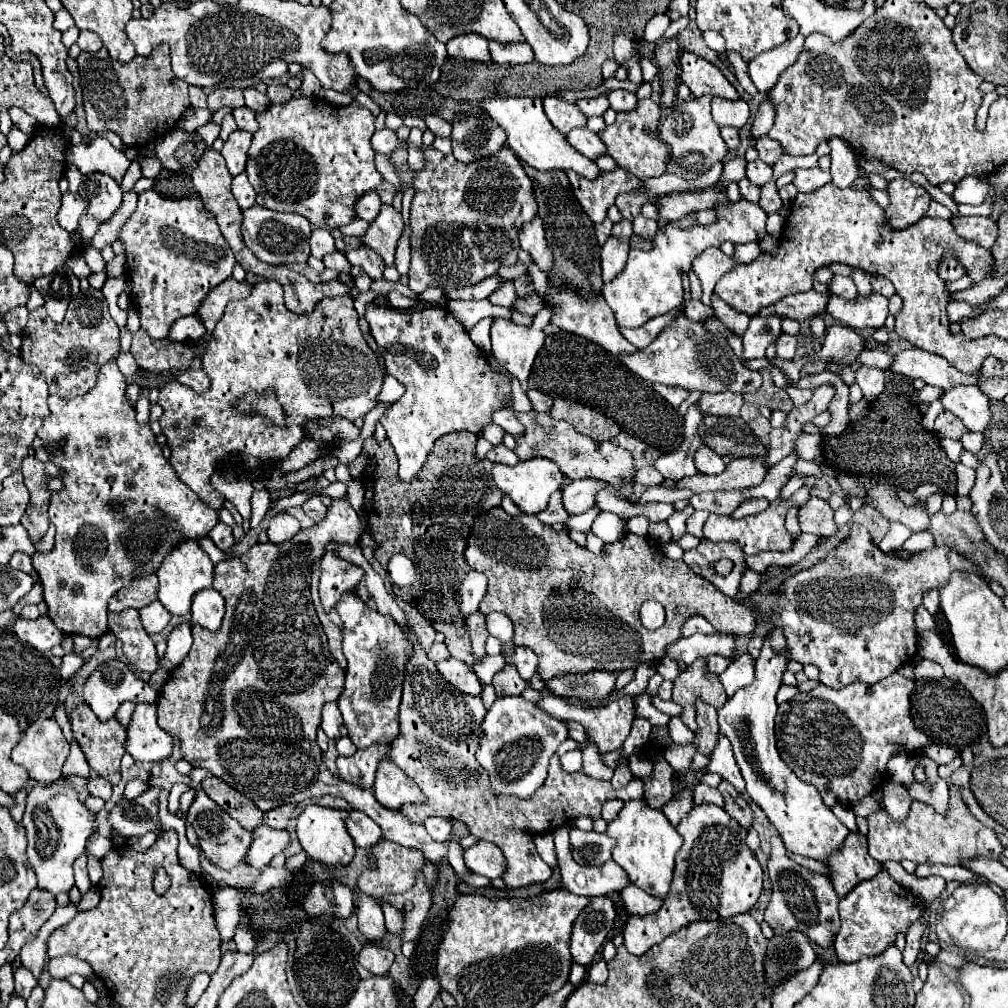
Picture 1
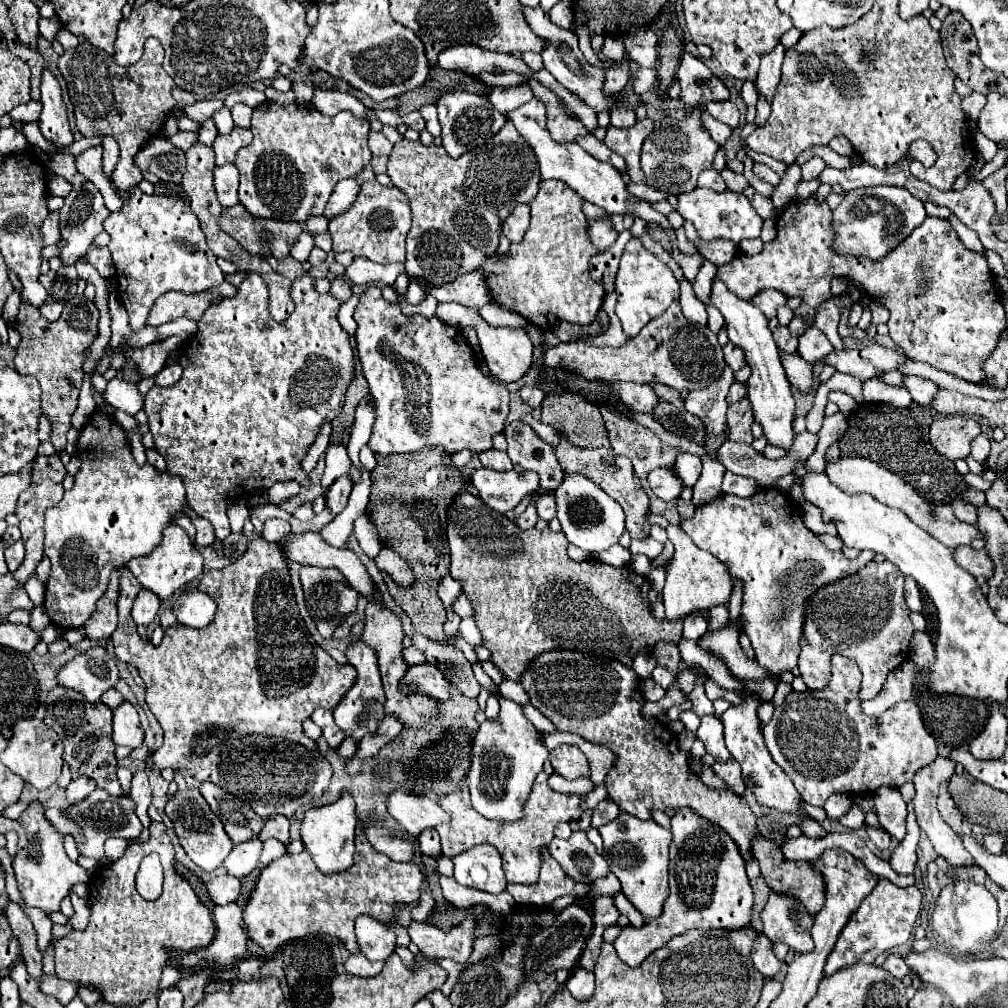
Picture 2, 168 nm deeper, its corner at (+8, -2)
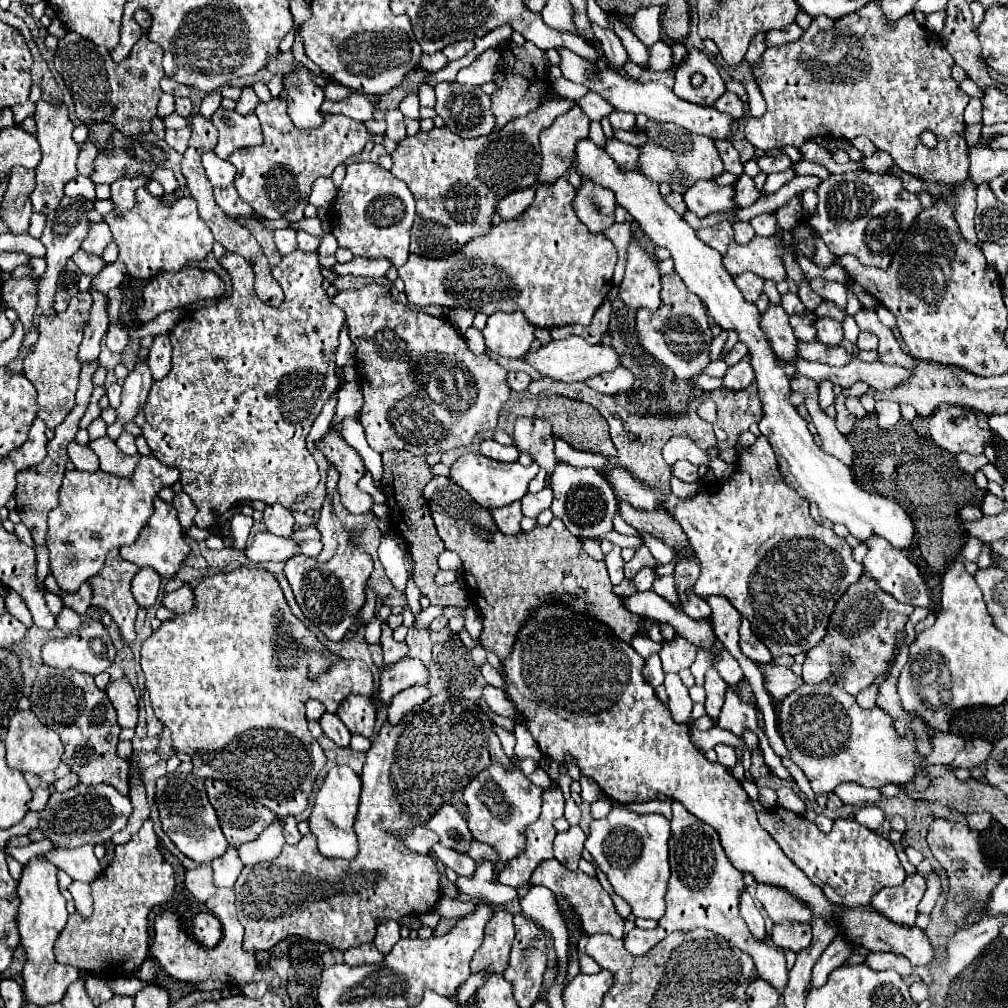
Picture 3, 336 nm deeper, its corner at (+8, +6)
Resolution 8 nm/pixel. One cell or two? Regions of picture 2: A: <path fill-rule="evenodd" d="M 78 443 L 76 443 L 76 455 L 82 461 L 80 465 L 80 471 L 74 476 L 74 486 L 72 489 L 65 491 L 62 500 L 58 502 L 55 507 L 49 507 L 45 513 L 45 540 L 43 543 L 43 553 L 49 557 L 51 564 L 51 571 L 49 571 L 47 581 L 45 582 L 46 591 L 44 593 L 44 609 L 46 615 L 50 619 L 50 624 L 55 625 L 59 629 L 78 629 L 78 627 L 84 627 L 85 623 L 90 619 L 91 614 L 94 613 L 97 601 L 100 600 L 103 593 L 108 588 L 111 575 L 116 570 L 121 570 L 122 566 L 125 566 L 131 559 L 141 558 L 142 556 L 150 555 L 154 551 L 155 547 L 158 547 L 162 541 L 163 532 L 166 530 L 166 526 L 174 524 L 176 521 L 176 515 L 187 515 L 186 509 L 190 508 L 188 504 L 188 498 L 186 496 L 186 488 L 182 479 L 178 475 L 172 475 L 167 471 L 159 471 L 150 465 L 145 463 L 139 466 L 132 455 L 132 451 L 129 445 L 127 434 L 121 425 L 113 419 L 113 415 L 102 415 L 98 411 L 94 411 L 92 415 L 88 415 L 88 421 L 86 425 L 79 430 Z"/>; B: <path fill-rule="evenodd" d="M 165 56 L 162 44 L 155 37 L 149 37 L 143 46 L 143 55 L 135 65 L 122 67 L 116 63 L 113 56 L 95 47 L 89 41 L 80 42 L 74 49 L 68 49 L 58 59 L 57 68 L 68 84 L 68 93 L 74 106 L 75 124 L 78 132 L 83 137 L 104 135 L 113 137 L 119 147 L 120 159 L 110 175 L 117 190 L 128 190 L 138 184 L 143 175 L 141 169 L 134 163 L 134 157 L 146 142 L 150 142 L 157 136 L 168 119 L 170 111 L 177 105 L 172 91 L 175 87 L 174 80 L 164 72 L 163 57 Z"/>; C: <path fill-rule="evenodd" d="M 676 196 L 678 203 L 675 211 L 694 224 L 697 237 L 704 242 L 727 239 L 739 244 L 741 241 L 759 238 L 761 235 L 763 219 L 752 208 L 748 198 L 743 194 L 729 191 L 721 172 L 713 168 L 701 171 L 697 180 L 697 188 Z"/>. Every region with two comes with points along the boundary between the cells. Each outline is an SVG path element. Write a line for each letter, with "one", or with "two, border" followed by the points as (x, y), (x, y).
A: one
B: one
C: two, border (726, 187), (721, 191), (705, 187), (697, 188)

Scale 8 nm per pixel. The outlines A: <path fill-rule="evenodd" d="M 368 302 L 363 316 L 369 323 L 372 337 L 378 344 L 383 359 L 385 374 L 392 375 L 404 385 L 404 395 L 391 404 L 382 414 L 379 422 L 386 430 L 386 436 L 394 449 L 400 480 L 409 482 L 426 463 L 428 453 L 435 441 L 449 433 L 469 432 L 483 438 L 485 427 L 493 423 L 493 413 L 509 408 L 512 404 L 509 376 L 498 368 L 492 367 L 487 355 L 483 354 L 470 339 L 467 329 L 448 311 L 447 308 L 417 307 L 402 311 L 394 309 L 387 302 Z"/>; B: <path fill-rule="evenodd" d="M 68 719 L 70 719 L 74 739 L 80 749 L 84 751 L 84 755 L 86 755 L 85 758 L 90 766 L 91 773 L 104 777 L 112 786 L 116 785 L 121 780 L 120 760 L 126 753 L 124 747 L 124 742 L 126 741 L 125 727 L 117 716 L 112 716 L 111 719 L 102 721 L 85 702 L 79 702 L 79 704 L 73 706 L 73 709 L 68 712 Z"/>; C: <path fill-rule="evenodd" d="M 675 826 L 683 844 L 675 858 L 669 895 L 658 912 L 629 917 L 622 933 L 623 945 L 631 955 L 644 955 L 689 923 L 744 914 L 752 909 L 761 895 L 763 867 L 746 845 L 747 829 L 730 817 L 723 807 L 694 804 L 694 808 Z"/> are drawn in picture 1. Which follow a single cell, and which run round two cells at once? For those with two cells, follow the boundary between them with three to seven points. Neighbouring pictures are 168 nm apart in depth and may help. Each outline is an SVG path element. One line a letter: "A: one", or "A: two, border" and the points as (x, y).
A: one
B: one
C: one

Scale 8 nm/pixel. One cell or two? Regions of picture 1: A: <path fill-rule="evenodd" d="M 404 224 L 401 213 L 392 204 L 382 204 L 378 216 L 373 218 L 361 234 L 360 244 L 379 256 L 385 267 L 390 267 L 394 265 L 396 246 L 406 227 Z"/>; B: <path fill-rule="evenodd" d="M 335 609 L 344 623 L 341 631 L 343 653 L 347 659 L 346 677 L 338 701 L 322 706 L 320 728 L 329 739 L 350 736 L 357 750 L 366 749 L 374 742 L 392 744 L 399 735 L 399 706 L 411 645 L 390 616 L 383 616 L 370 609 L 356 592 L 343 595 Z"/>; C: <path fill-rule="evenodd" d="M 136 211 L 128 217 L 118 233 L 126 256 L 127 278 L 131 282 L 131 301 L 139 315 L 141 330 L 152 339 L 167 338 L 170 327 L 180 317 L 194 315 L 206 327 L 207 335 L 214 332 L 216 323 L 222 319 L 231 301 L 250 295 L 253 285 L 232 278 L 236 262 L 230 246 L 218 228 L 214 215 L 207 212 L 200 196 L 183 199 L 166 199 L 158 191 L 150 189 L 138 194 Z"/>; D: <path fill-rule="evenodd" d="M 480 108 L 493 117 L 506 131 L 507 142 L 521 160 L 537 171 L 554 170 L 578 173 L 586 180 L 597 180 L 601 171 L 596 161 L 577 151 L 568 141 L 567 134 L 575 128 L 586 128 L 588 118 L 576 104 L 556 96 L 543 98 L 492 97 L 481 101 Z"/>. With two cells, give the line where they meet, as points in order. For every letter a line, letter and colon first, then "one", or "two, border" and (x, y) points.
A: one
B: two, border (337, 702), (337, 707), (348, 735)
C: two, border (230, 275), (214, 286), (202, 298), (193, 313)
D: two, border (543, 98), (542, 108), (547, 118), (555, 128), (566, 135)

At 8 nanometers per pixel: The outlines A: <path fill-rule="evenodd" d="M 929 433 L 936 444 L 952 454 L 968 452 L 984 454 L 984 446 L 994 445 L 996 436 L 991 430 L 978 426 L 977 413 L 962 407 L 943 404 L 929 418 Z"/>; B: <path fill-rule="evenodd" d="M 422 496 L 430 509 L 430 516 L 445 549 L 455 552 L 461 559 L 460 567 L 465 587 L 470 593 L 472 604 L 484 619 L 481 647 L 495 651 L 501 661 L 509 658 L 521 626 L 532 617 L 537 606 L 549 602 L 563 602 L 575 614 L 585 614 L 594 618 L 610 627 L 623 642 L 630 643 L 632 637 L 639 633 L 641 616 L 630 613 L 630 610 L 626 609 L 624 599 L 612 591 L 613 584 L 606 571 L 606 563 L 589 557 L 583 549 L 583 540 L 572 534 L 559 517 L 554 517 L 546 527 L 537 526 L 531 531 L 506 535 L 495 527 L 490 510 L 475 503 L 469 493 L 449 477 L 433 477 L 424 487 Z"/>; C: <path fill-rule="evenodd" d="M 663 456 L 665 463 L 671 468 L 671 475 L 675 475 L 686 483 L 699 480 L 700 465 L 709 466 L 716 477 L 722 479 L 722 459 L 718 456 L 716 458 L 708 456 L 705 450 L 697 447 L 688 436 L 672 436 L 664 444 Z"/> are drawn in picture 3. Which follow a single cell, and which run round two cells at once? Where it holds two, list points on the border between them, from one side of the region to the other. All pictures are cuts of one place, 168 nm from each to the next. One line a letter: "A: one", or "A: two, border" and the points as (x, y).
A: one
B: one
C: two, border (699, 465), (689, 460), (680, 459), (670, 467)

